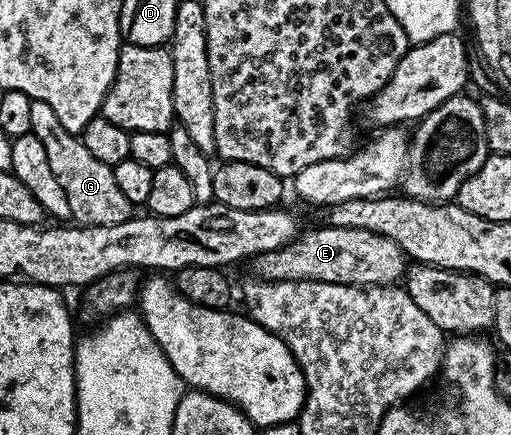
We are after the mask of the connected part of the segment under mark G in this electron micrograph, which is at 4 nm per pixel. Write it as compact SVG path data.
M33 101L30 107L30 127L42 147L46 147L46 159L50 159L54 179L58 179L62 191L66 191L73 222L83 226L114 227L114 223L126 223L134 216L134 206L118 188L112 166L102 163L102 159L94 159L94 155L90 155L90 151L86 151L86 147L80 142L79 136L66 131L58 115L54 115L54 110L46 103Z

